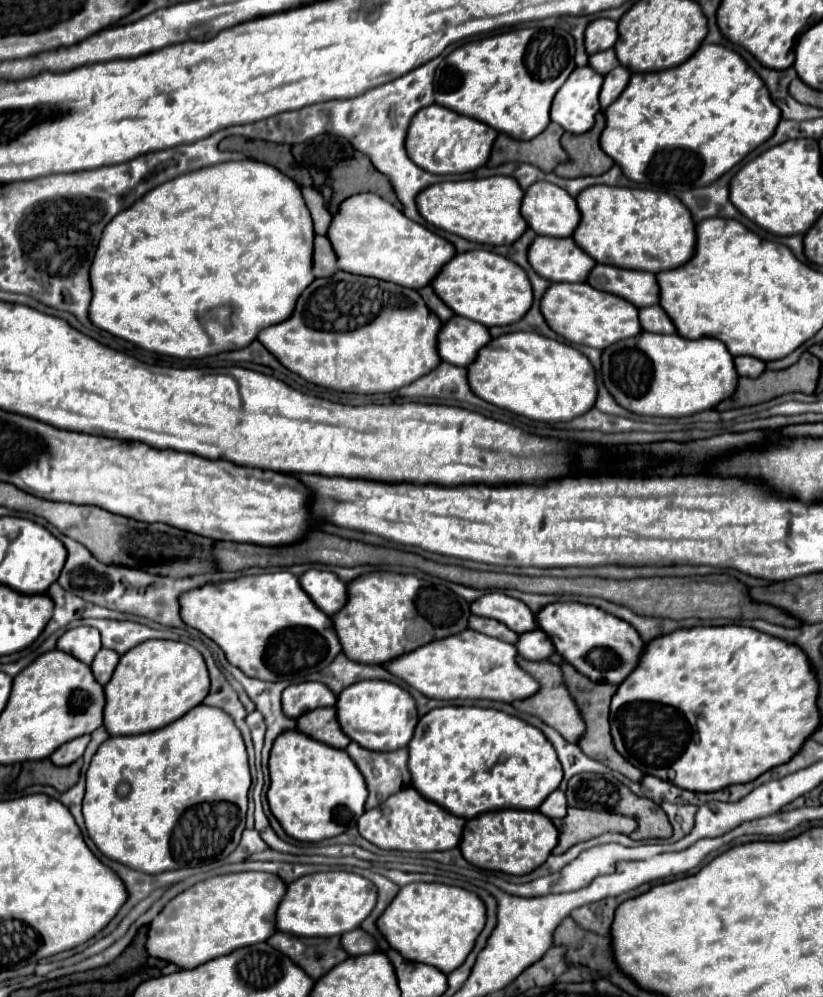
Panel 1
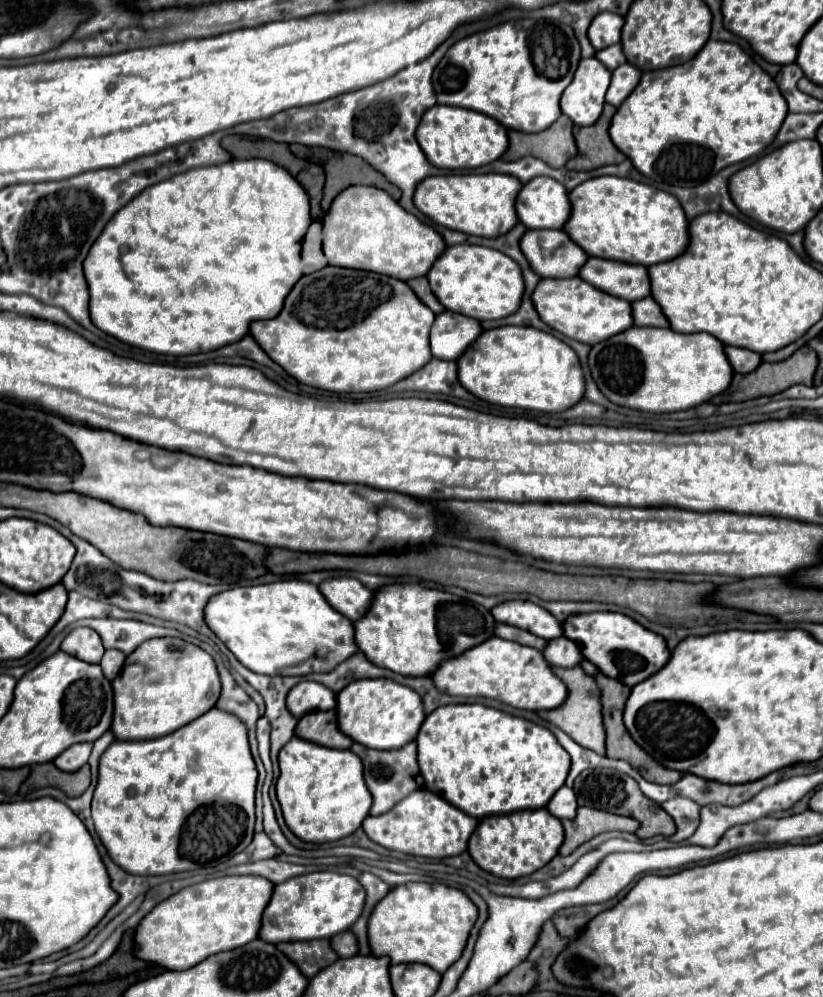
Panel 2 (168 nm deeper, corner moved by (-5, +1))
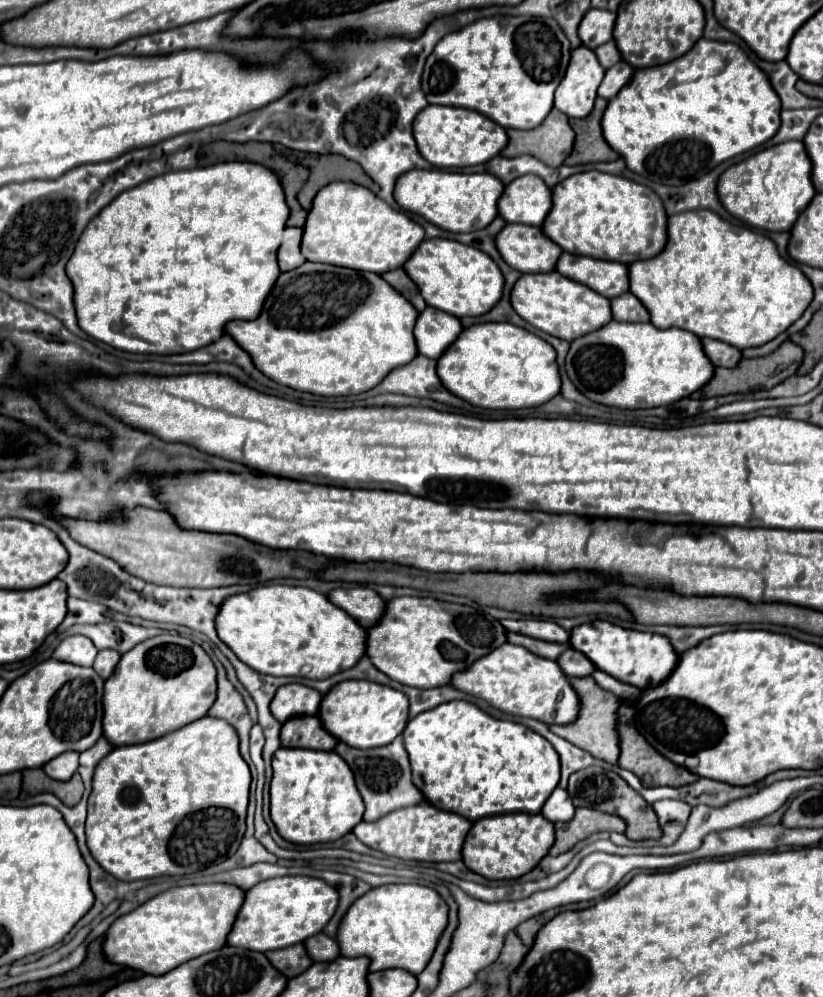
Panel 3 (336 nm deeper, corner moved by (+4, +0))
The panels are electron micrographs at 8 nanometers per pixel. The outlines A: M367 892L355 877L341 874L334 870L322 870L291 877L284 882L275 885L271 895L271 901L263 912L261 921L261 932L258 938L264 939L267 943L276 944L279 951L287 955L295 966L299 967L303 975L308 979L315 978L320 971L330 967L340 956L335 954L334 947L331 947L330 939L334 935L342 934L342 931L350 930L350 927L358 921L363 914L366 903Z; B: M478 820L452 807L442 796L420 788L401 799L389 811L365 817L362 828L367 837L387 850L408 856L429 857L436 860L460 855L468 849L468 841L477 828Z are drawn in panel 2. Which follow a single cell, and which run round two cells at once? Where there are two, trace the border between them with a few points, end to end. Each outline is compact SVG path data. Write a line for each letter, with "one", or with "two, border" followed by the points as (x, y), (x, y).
A: two, border (329, 939), (281, 941), (276, 944)
B: one

